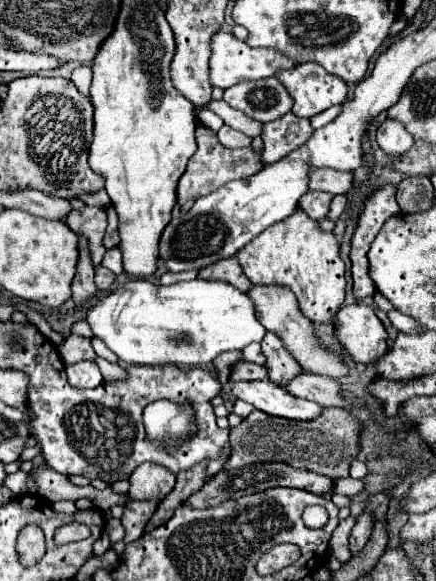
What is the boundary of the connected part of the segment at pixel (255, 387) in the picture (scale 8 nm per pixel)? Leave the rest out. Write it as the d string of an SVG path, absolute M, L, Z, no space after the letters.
M241 381L241 383L231 383L233 393L237 399L251 403L255 409L273 415L273 417L285 417L293 421L311 421L321 417L323 409L321 405L299 399L285 389L277 389L271 381Z

